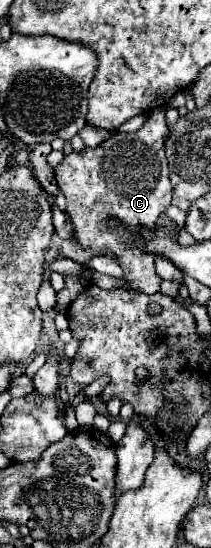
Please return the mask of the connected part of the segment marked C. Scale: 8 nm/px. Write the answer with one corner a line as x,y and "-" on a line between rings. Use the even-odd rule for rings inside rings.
156,107
140,131
116,133
98,147
86,147
74,151
62,159
56,167
56,181
66,197
66,213
74,225
76,241
90,249
92,255
112,253
118,265
124,269
124,289
152,295
160,289
162,279
154,269
154,255
150,251
130,247
130,239
138,237
142,229
152,231
156,219
170,205
172,185
168,179
168,163
164,155
164,139
168,125
164,109
-
110,219
118,219
126,235
118,235
106,229

